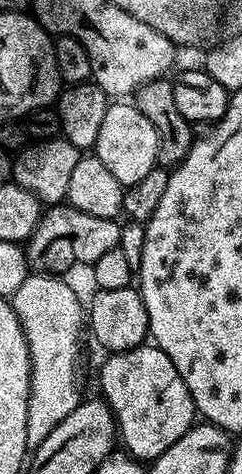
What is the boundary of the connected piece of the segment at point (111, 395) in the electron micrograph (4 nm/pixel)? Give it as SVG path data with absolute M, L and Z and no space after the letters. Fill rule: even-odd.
M143 344L122 354L110 354L107 359L98 374L98 382L102 385L101 397L114 413L121 445L133 458L159 458L196 422L192 392L188 392L184 376L176 372L176 364L168 360L165 352L153 344Z

